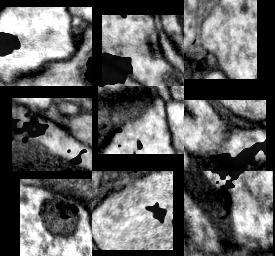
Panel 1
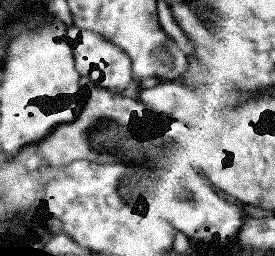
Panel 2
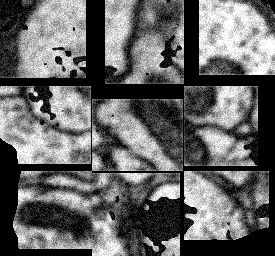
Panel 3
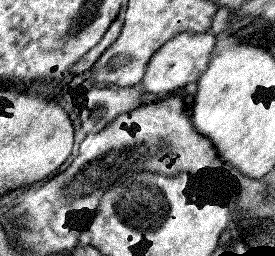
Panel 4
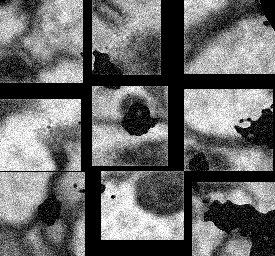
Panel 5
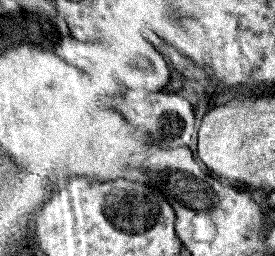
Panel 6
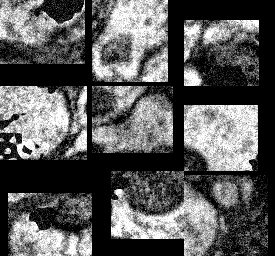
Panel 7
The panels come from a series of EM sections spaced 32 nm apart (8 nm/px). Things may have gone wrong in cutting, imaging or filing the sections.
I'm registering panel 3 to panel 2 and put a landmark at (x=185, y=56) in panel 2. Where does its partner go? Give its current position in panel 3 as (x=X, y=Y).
(x=97, y=192)

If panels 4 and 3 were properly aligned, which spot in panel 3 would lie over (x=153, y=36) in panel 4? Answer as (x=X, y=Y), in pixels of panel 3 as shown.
(x=46, y=138)

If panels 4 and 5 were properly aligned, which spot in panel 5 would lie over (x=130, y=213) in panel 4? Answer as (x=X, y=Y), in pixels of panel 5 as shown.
(x=177, y=191)

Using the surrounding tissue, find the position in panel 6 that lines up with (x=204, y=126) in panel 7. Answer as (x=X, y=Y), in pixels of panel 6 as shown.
(x=60, y=98)

